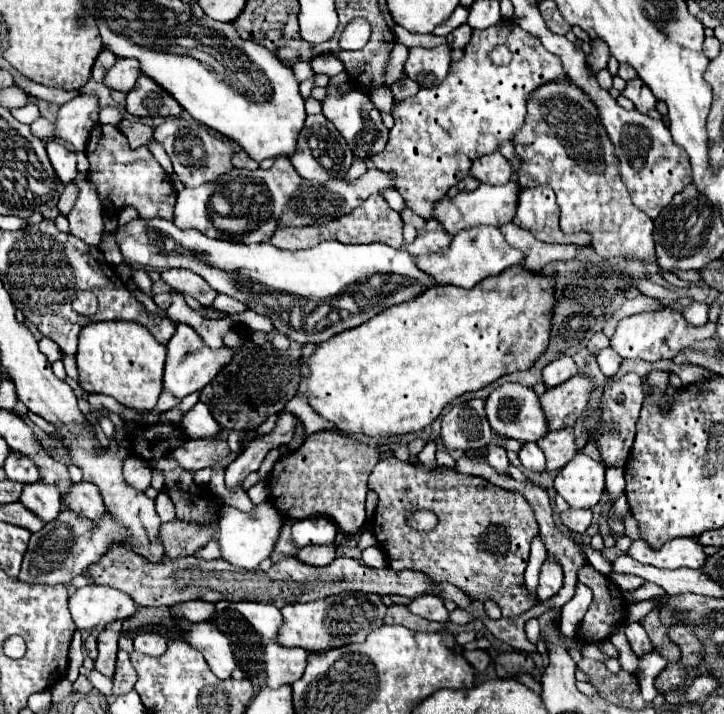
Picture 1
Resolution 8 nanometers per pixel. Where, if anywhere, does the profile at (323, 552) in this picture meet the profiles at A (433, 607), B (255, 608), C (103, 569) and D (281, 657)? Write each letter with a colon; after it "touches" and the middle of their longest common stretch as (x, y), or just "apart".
A: apart
B: apart
C: touches (312, 564)
D: apart

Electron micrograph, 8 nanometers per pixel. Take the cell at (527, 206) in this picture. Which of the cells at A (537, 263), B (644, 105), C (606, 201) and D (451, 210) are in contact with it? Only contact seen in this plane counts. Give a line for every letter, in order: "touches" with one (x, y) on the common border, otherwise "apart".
A: touches (542, 240)
B: apart
C: touches (559, 211)
D: touches (517, 204)

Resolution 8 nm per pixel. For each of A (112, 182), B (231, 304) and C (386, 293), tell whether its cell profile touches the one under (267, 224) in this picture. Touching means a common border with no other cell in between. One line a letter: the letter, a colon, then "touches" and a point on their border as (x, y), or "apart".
A: touches (174, 205)
B: apart
C: touches (216, 238)

